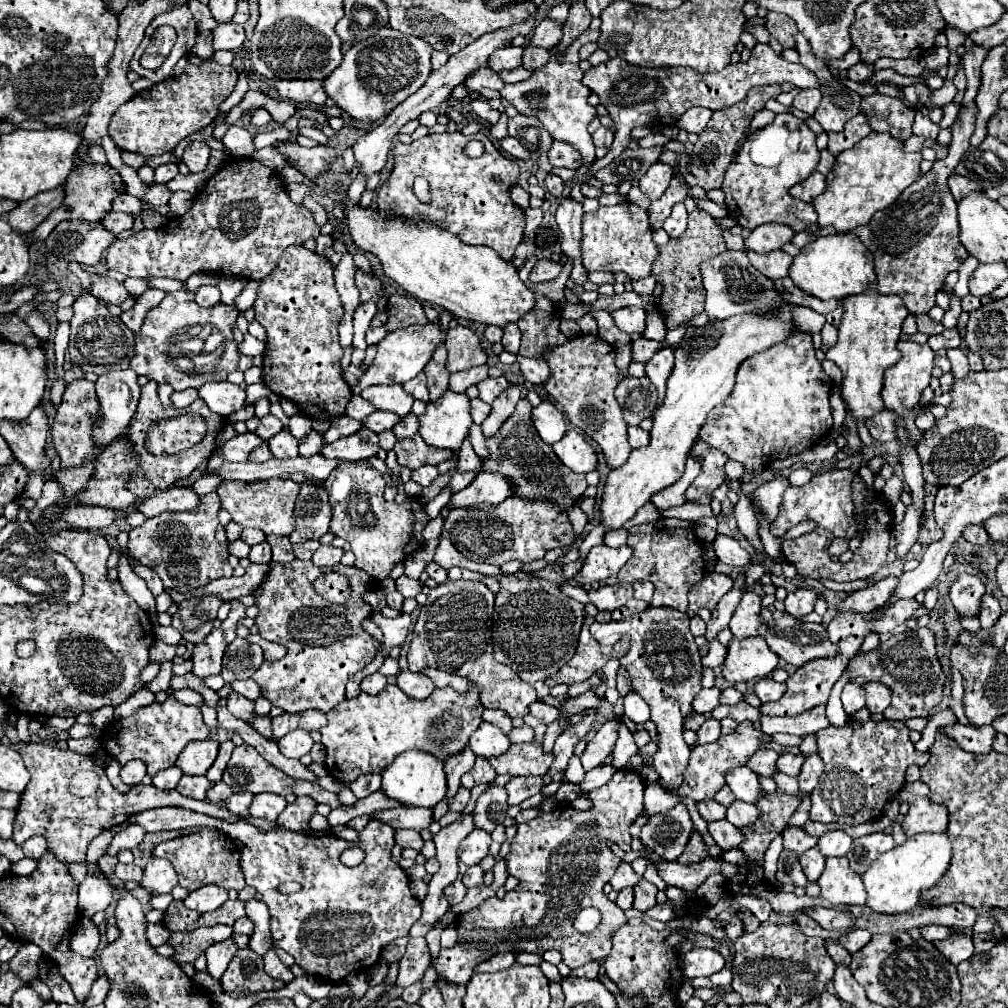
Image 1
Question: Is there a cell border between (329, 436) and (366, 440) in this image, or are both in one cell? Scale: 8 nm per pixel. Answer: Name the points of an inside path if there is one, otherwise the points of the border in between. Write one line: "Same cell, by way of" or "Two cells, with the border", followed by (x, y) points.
Two cells, with the border (325, 443), (334, 443), (334, 441), (342, 437), (348, 437), (348, 435), (352, 435), (352, 433), (356, 433), (356, 431), (363, 428)

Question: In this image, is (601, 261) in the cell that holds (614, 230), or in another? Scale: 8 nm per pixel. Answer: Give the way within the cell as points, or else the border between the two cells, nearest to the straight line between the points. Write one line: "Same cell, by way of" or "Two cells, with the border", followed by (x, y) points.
Same cell, by way of (604, 244)

